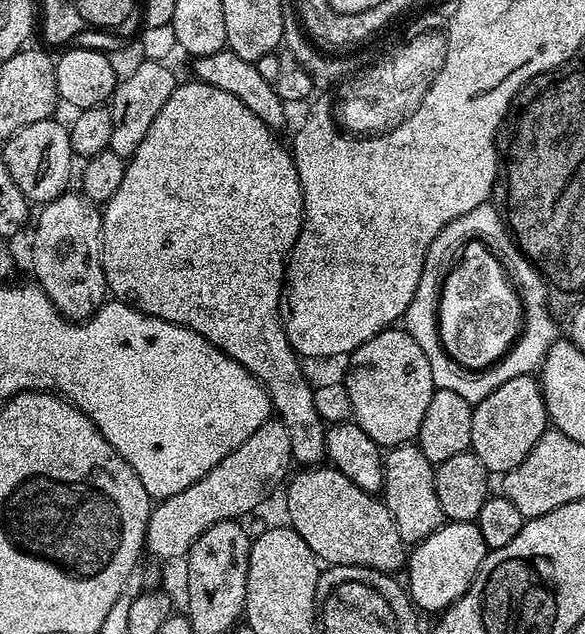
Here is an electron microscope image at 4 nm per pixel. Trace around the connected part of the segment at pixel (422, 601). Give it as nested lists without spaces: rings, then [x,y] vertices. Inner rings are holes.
[[[447,522],[410,551],[405,563],[405,586],[412,603],[420,611],[446,610],[471,586],[487,551],[485,540],[475,522]]]

